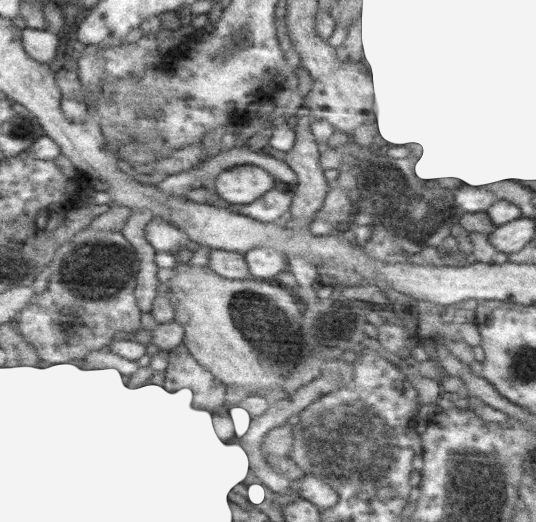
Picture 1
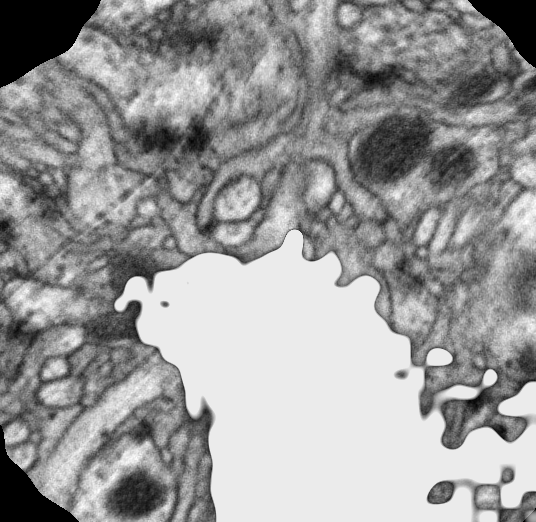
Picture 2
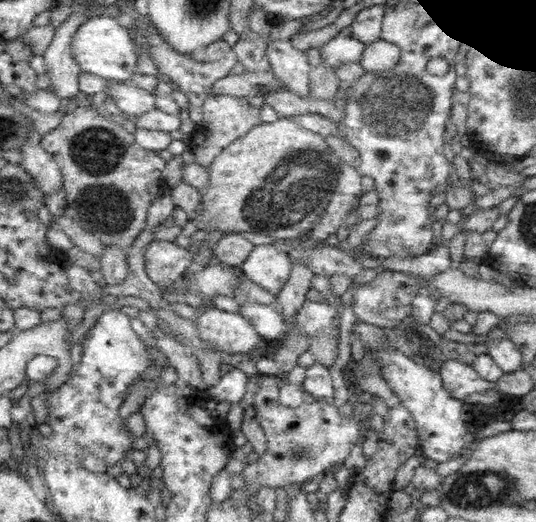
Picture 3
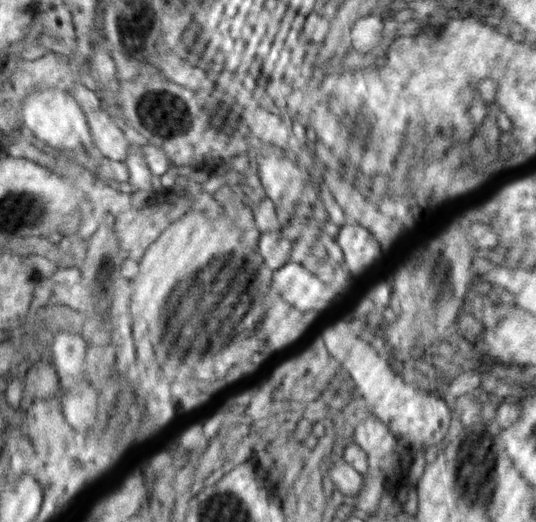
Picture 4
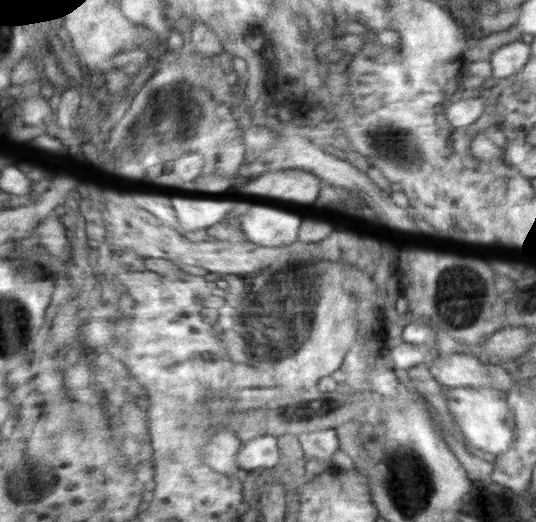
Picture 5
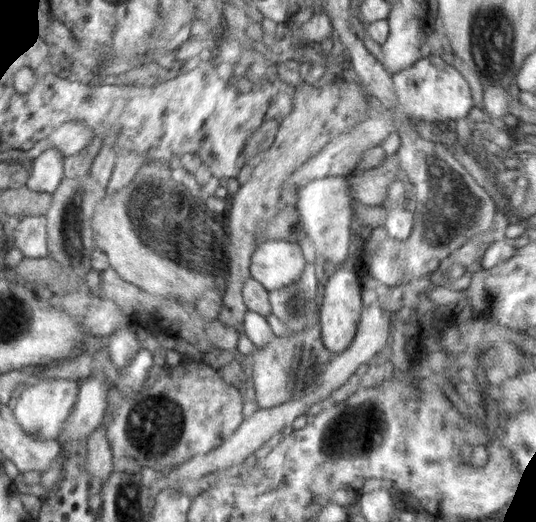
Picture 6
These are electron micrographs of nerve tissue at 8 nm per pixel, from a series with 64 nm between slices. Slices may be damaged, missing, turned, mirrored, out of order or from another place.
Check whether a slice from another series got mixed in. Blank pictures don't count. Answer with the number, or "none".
none

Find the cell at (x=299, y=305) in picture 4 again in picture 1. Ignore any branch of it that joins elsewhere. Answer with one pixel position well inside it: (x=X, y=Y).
(x=264, y=264)

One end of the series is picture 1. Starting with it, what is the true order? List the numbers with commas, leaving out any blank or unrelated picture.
1, 2, 3, 4, 5, 6

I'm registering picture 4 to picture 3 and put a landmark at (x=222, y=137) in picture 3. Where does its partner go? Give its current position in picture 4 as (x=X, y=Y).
(x=158, y=223)

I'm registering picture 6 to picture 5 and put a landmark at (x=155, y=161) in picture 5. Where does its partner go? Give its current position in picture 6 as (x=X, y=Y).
(x=419, y=195)

